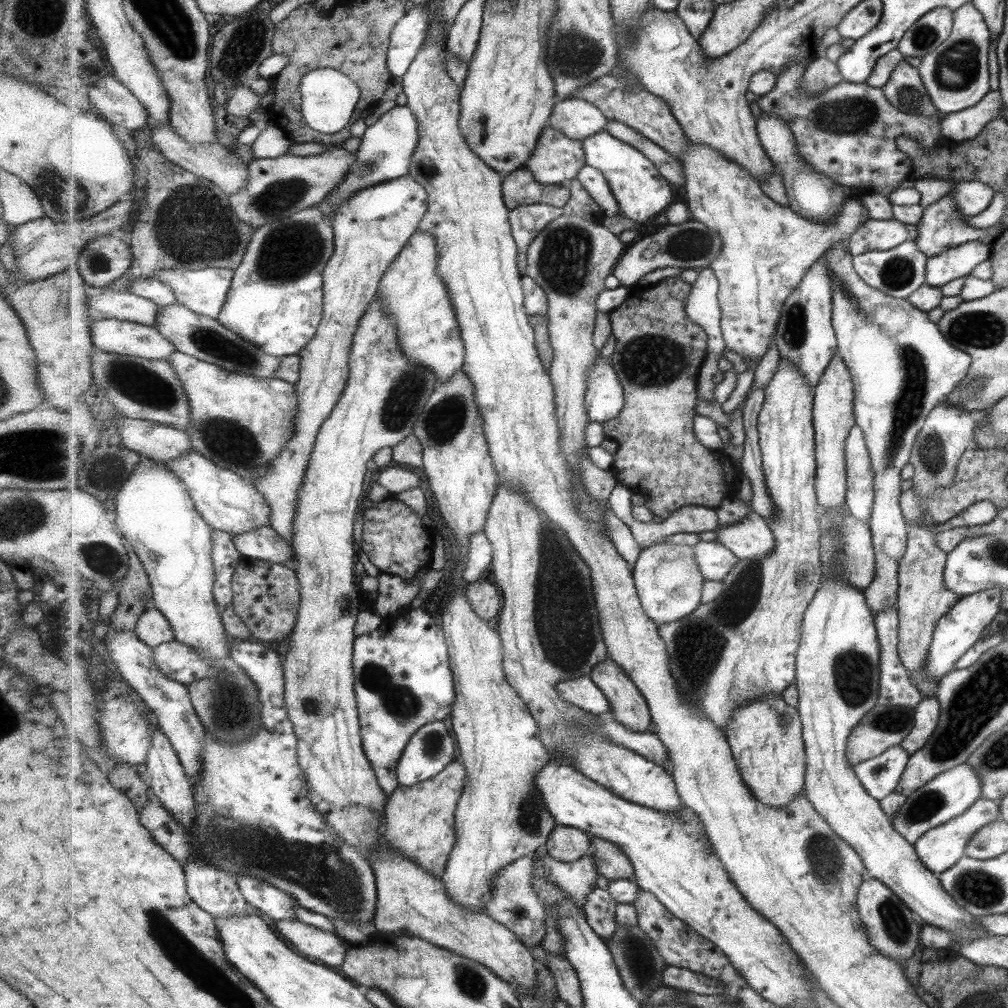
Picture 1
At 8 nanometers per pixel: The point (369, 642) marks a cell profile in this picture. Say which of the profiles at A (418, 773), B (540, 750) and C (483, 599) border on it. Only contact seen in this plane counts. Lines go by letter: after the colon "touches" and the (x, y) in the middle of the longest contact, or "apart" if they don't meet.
A: touches (406, 747)
B: touches (451, 668)
C: apart

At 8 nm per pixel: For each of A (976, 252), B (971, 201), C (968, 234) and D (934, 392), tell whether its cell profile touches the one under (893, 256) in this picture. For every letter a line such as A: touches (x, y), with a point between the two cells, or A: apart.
A: touches (925, 270)
B: apart
C: touches (919, 249)
D: touches (871, 285)

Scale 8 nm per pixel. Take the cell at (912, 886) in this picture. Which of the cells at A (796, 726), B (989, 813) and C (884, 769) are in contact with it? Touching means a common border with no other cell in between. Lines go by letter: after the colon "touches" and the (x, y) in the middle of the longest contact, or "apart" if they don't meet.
A: touches (805, 747)
B: touches (922, 861)
C: touches (863, 785)

